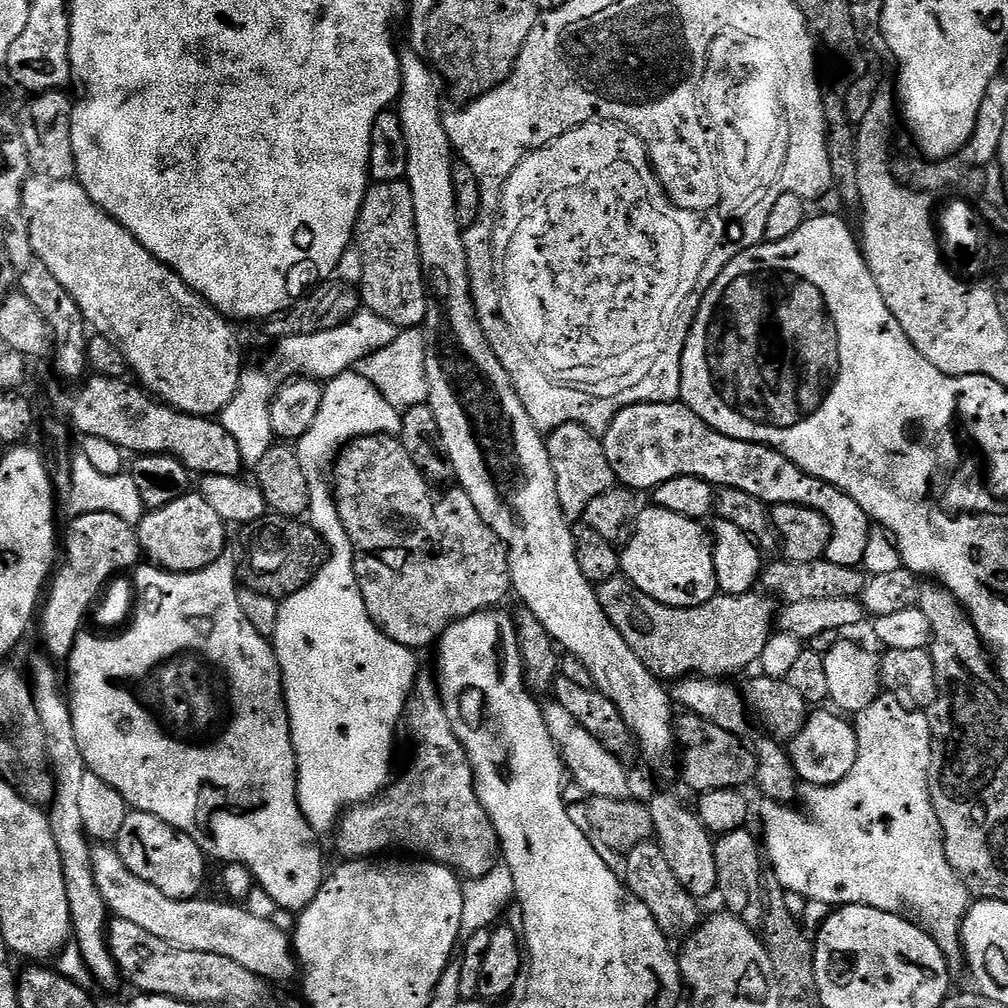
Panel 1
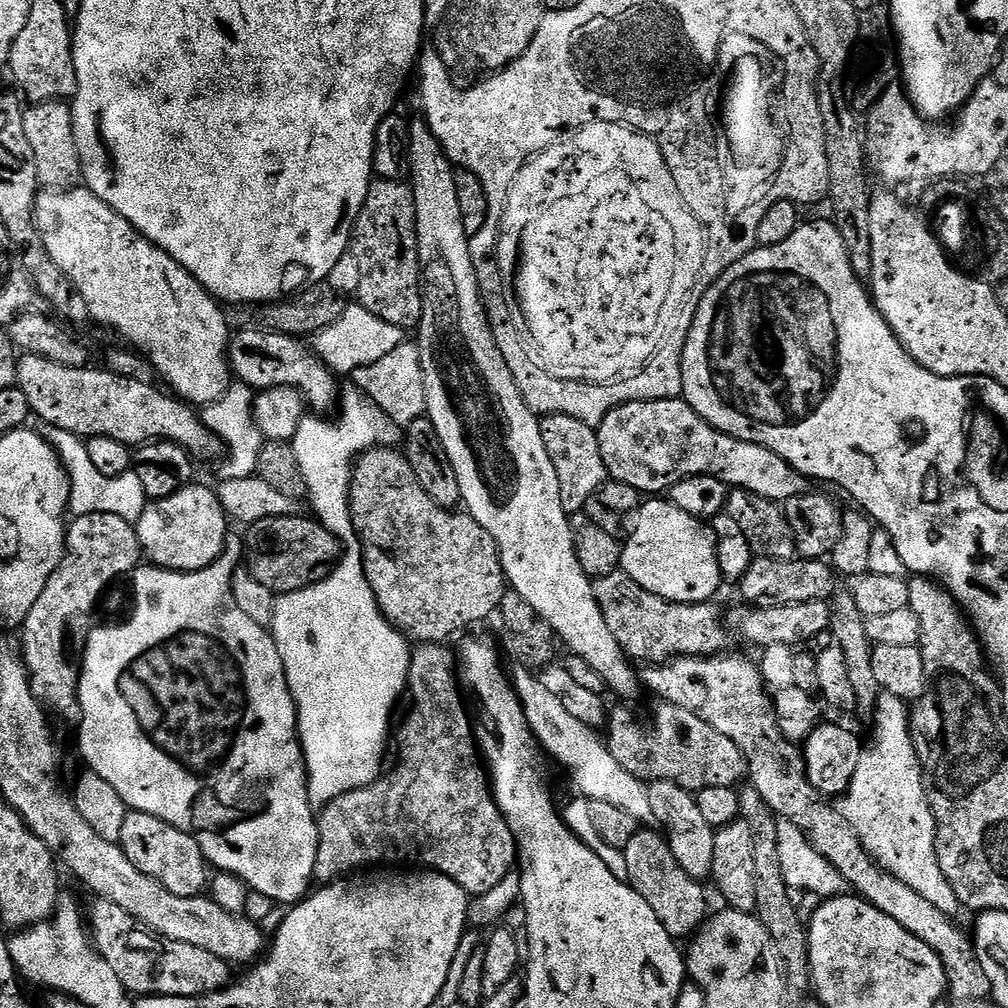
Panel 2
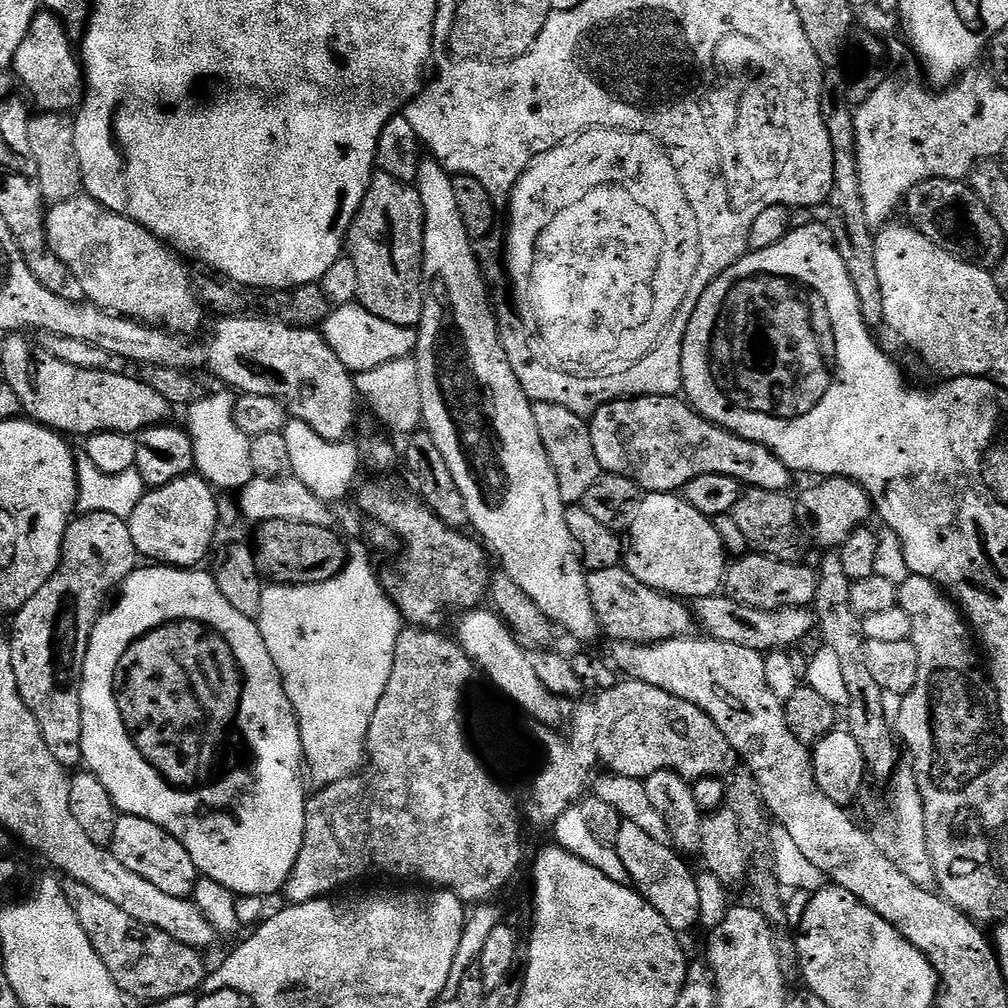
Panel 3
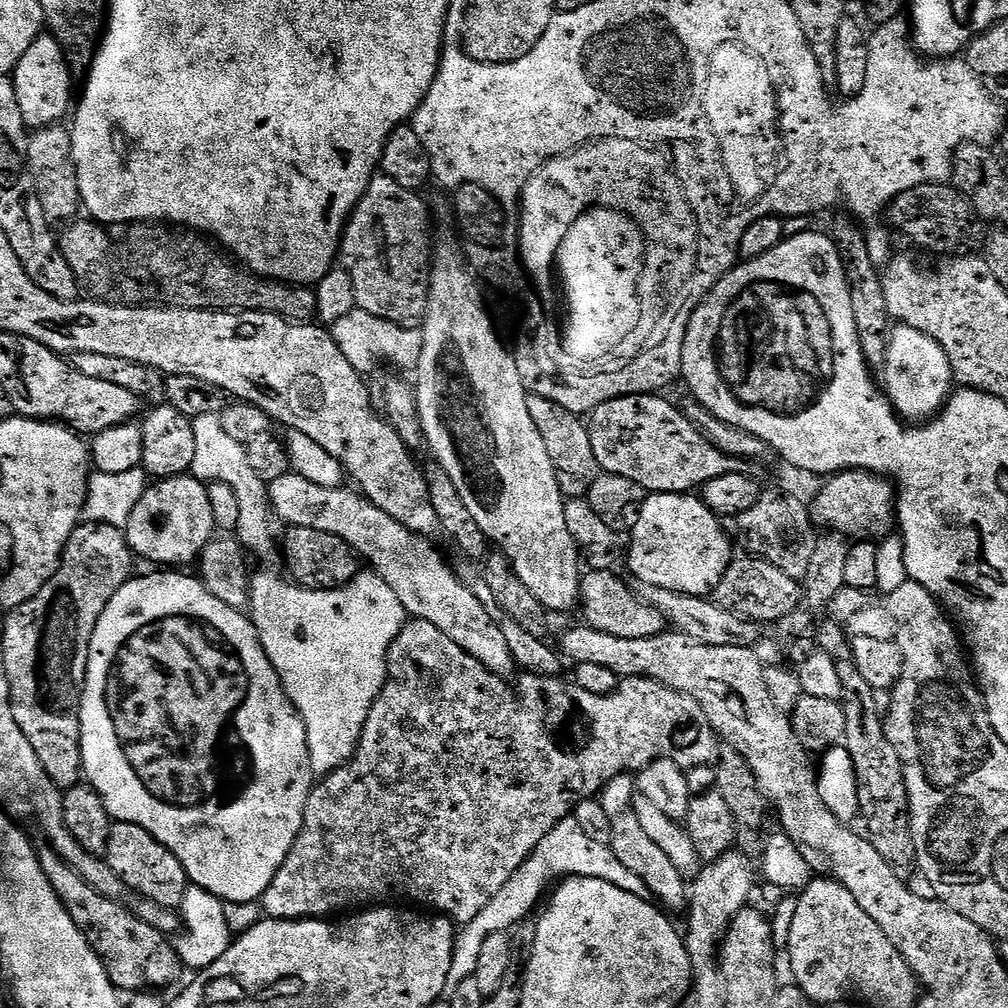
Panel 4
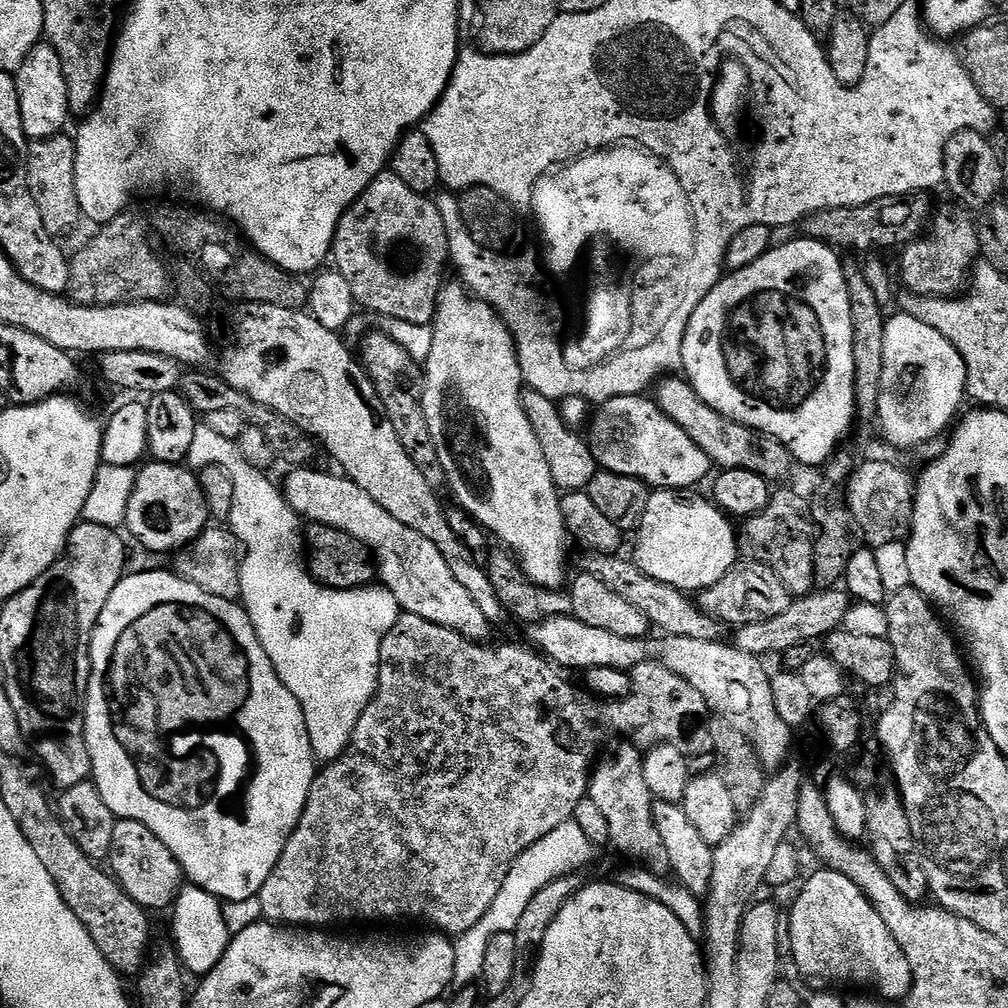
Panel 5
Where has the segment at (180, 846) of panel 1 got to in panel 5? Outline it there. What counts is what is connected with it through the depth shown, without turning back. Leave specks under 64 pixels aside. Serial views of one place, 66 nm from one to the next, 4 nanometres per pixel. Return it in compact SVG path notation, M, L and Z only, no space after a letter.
M117 819L114 826L114 842L112 849L108 855L111 875L117 884L123 888L124 892L134 903L139 904L145 910L153 910L152 908L167 909L169 905L176 899L176 895L182 887L182 869L180 863L174 858L174 854L168 849L163 842L159 840L155 834L149 830L142 822L137 820L121 820Z

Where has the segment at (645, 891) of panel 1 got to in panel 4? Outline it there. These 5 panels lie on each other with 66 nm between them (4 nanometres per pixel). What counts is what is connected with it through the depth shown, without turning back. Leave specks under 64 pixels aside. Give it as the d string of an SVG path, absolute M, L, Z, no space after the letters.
M628 774L614 777L602 789L602 803L606 814L610 818L610 830L612 831L611 846L614 854L618 854L618 859L629 867L630 870L634 870L634 874L638 874L638 878L642 878L642 882L646 882L649 893L665 909L683 909L688 903L688 884L686 883L685 876L678 872L669 855L642 828L639 818L635 814L635 806L633 804L633 800L637 795L637 781Z

